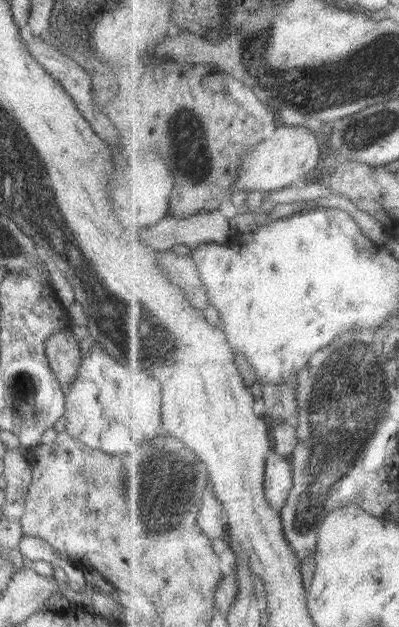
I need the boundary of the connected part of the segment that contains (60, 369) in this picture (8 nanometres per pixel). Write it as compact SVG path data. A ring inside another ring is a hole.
M71 329L53 334L45 341L49 367L64 387L68 387L77 379L82 360L80 345Z

